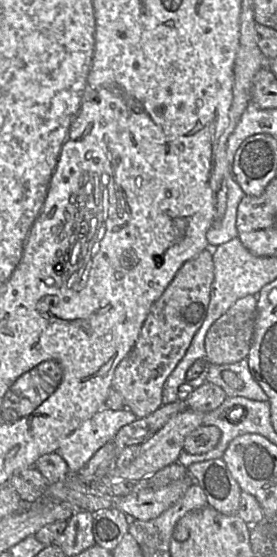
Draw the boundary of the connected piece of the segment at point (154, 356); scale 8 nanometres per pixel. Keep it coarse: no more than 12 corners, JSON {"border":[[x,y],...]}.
{"border":[[213,249],[181,266],[151,307],[112,388],[139,419],[207,316]]}

